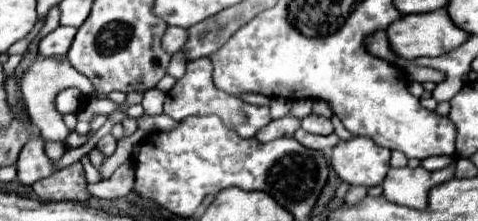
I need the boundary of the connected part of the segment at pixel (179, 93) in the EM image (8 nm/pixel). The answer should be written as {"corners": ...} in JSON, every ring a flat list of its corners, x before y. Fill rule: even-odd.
{"corners":[[198,58,190,60,186,66,186,74,174,84,174,88,168,92,168,98,164,102,164,114,174,120,184,120,188,116,208,116,216,114,224,120,226,128,232,128,242,138,252,138,260,128,264,128,272,118,268,112,268,106,254,106,246,104,240,98,226,94,222,90,214,88,212,82,212,64,210,58]]}

